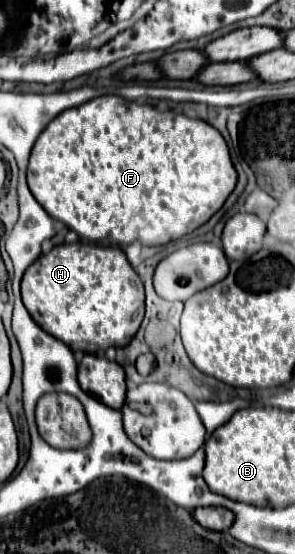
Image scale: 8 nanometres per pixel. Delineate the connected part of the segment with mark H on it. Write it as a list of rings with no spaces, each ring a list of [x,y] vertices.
[[[88,241],[56,245],[50,253],[40,255],[22,277],[22,301],[32,319],[72,351],[82,349],[90,353],[108,347],[124,347],[132,341],[144,319],[144,286],[124,251]]]

